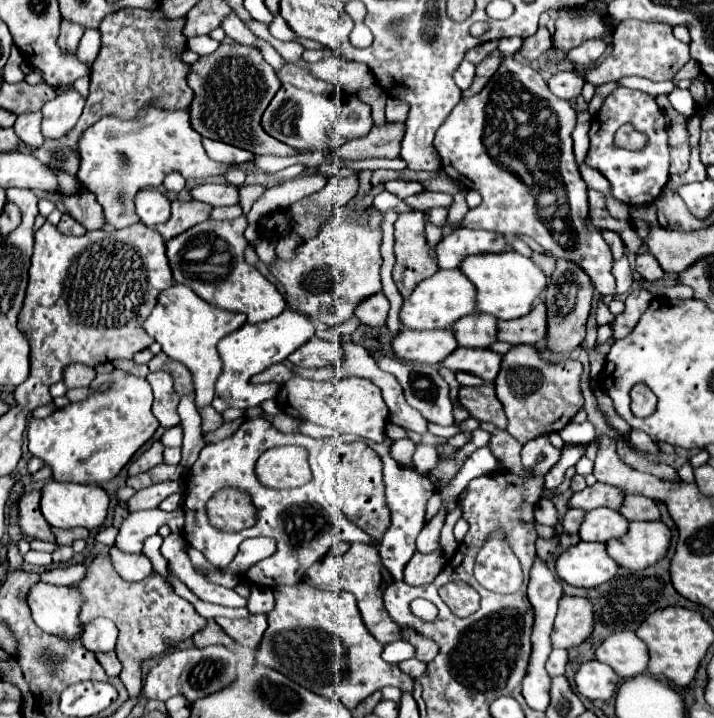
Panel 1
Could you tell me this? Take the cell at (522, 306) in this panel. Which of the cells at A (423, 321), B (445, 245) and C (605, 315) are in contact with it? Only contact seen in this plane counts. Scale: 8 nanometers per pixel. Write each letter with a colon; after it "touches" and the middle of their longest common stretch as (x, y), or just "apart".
A: touches (473, 285)
B: touches (481, 253)
C: apart

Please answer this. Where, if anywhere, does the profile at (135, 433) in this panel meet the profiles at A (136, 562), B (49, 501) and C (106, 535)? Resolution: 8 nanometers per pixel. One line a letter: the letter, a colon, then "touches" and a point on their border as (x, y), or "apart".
A: apart
B: touches (76, 482)
C: apart

